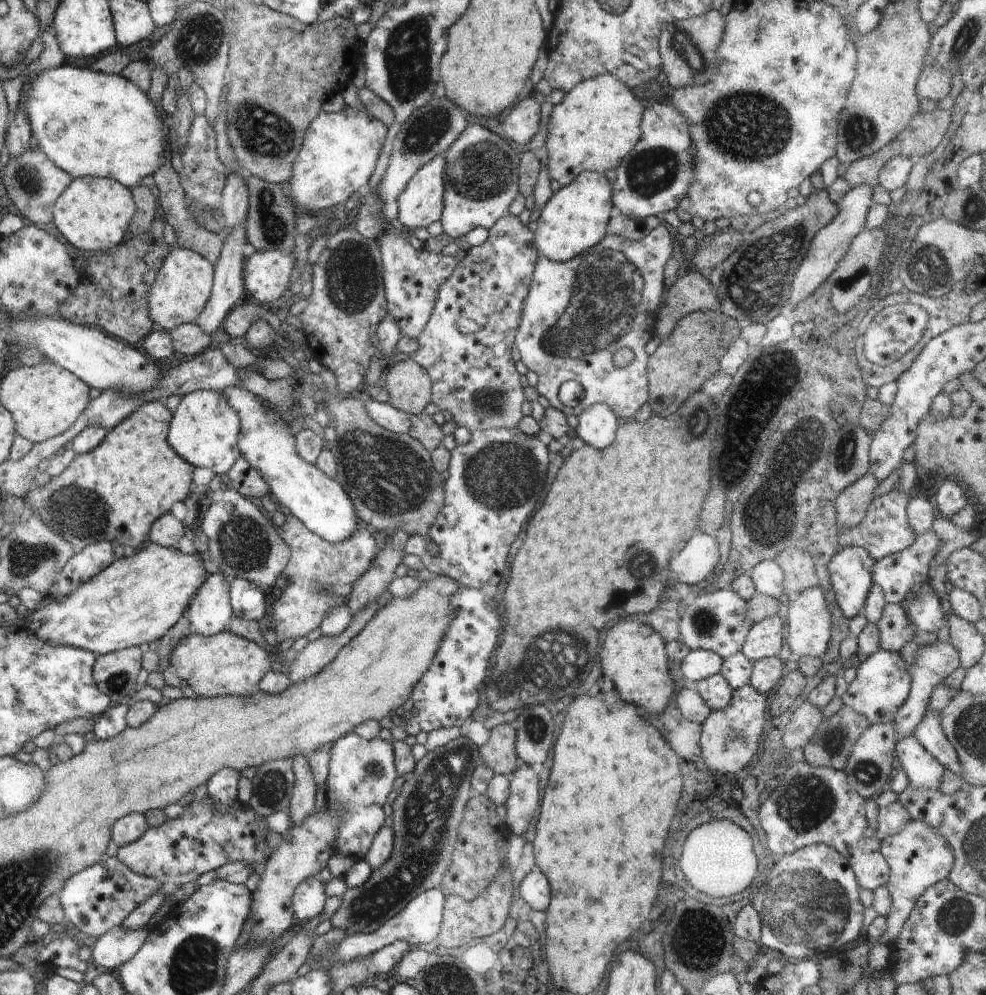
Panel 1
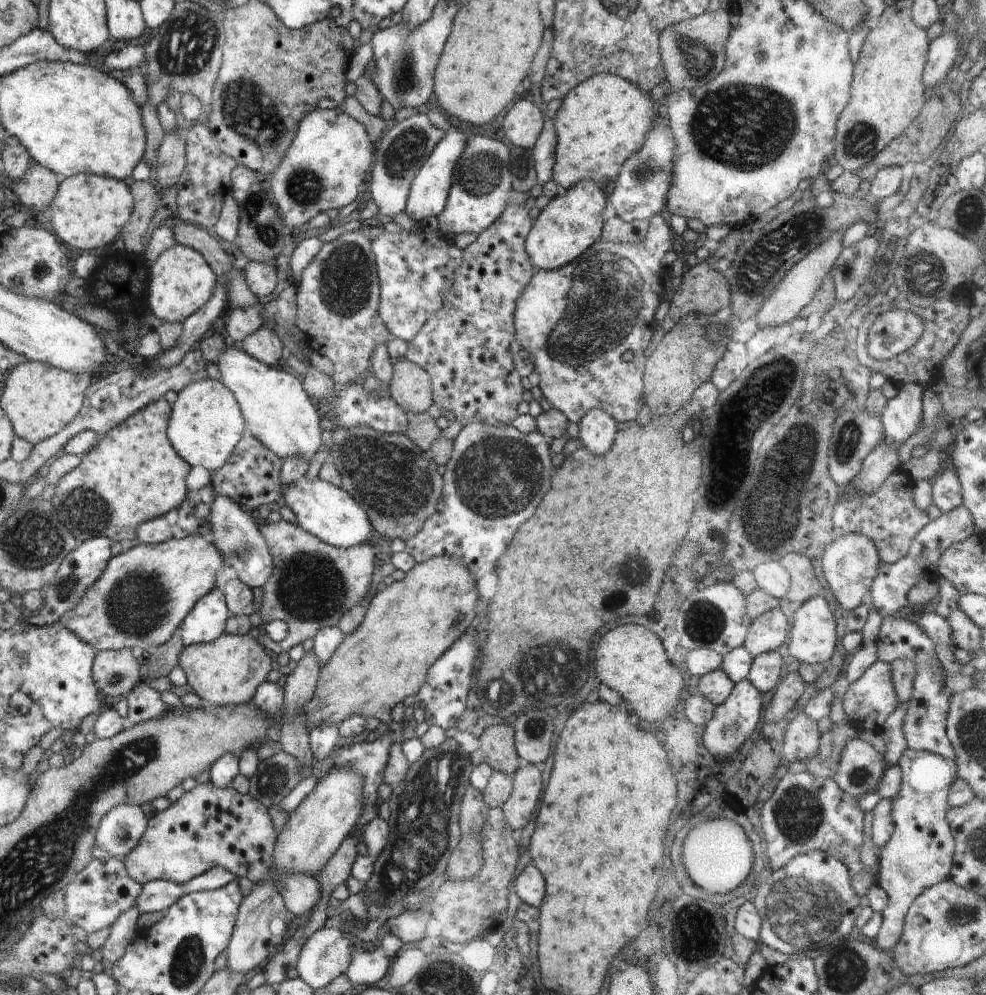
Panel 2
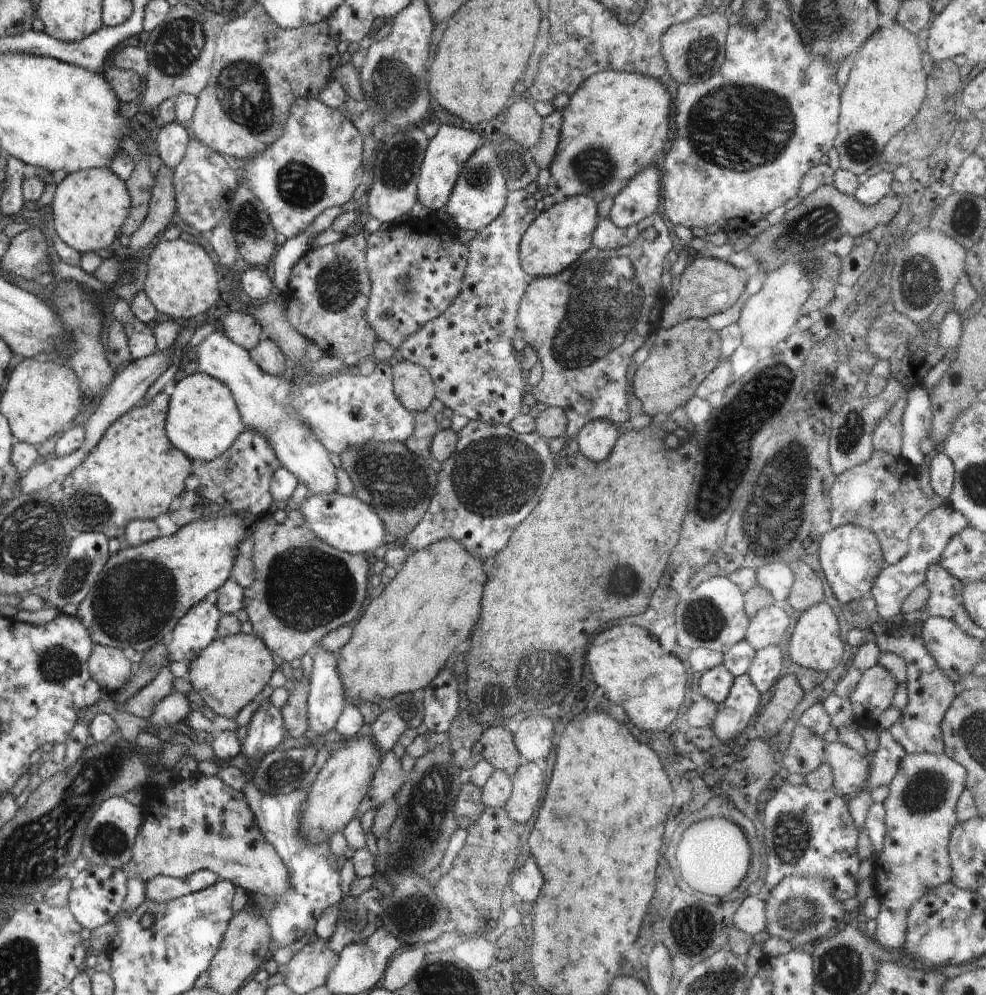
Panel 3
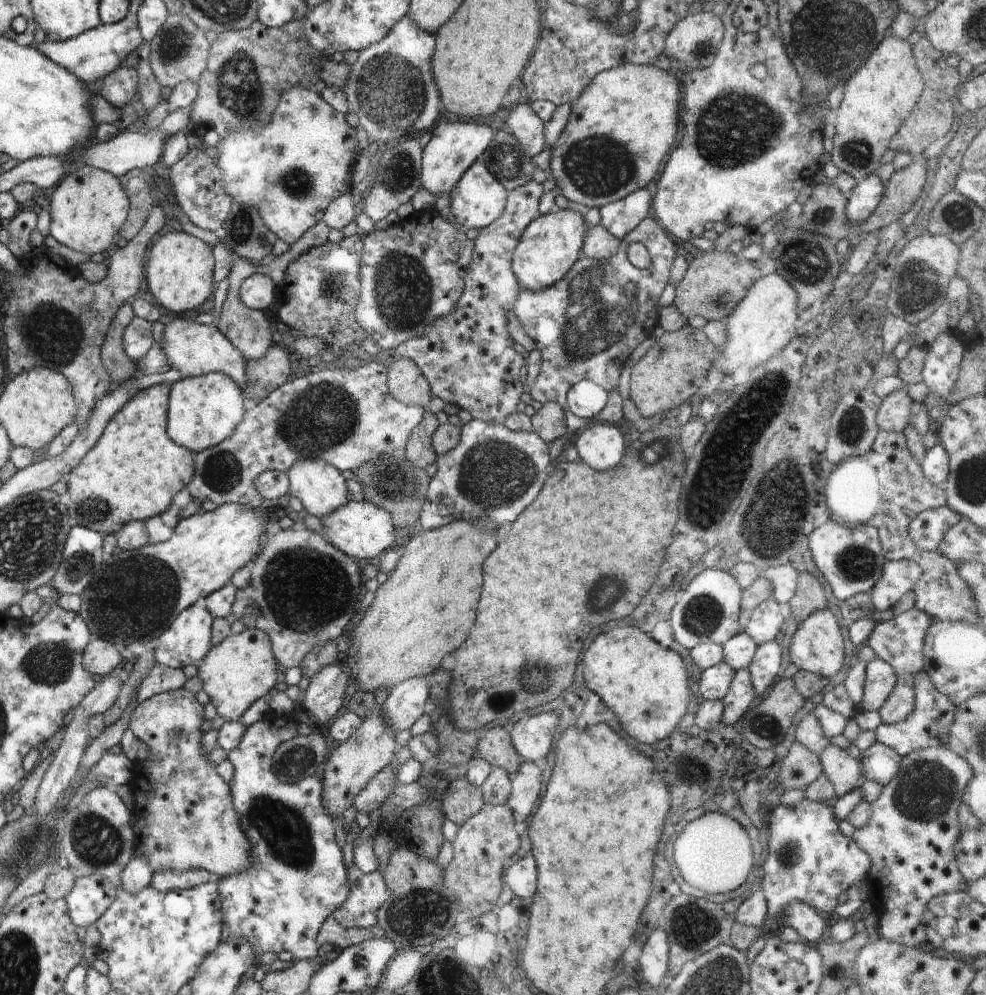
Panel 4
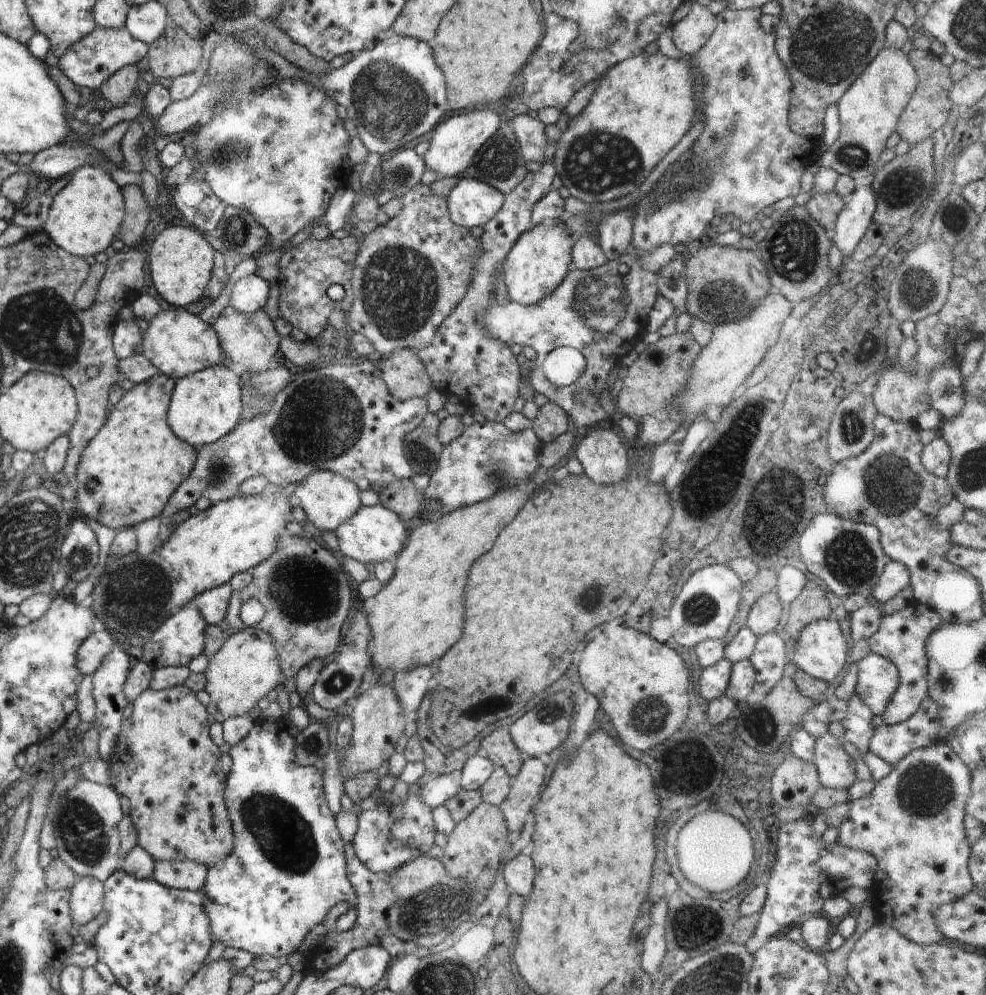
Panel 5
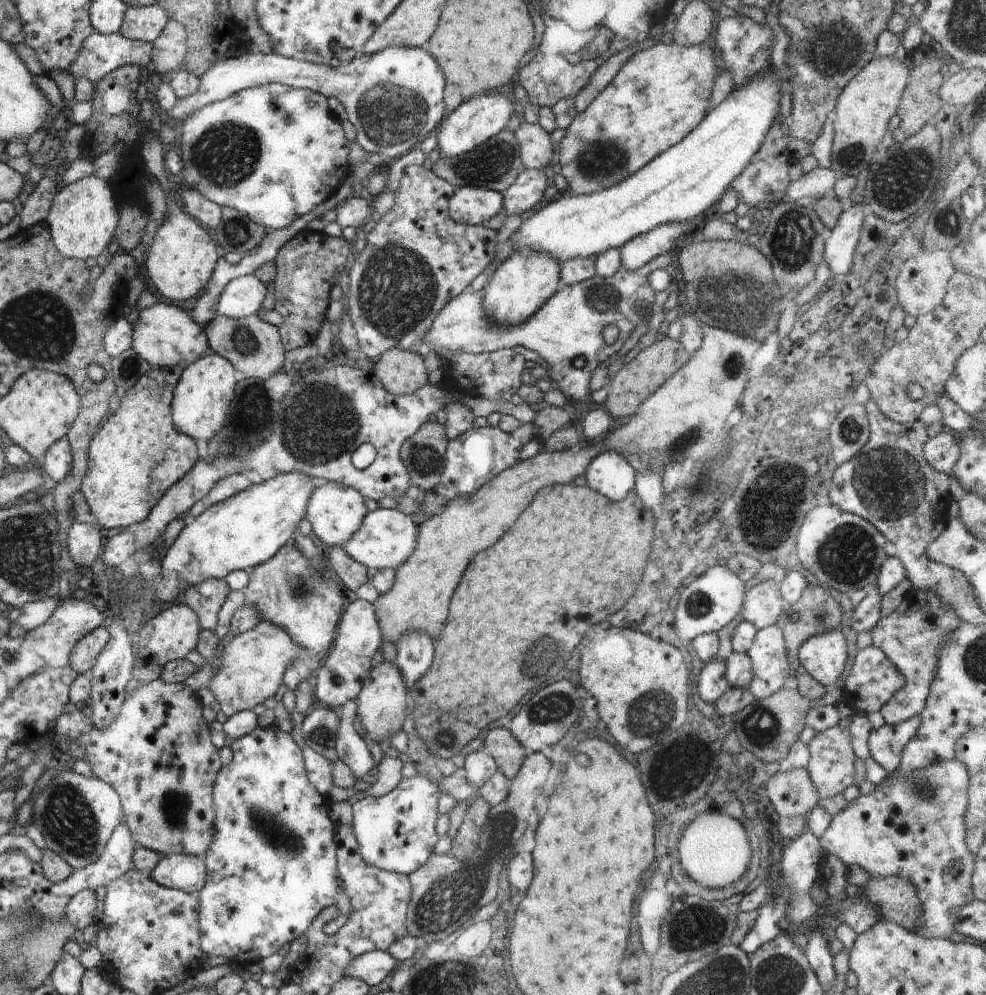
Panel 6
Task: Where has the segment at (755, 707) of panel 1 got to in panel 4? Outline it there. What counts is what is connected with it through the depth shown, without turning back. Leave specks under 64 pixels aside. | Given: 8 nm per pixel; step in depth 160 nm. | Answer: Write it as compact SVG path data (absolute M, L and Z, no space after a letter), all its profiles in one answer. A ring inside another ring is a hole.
M748 669L735 671L728 694L721 700L723 702L722 724L736 724L741 716L748 710L750 702L756 696Z

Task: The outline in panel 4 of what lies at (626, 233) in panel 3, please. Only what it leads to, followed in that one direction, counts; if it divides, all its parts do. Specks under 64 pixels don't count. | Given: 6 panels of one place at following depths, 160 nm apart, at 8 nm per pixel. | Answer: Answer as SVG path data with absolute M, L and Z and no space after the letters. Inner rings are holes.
M601 224L589 226L584 235L580 258L610 259L616 254L620 243L621 240L610 234Z

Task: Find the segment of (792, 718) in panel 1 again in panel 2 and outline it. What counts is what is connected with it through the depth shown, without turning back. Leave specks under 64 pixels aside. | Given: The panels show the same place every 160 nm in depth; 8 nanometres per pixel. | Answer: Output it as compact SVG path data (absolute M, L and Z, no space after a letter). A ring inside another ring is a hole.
M800 711L786 728L782 753L789 763L808 762L818 752L820 736L817 722Z

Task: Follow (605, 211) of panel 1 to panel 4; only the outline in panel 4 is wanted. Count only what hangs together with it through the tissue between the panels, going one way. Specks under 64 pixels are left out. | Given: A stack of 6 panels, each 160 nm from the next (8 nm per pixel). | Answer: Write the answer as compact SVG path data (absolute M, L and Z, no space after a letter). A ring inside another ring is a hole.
M573 209L537 216L522 233L511 260L512 270L522 288L535 291L556 284L581 256L588 229L584 215Z

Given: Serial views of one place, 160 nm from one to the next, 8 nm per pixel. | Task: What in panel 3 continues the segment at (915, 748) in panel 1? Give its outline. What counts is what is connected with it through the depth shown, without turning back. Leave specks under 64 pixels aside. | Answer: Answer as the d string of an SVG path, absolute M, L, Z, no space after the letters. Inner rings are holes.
M946 753L907 754L899 764L898 772L889 782L889 793L884 799L885 825L887 833L883 849L876 855L873 864L874 892L880 901L876 916L876 934L873 939L891 951L901 953L905 941L907 912L925 892L951 882L952 867L949 855L949 836L957 823L956 803L965 789L966 769L952 760Z

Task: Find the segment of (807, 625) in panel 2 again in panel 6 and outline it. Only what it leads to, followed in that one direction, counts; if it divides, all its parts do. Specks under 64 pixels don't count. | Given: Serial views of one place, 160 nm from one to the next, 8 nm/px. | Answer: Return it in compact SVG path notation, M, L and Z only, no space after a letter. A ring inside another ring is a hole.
M832 629L805 640L798 650L801 669L826 688L834 687L846 668L848 637L846 630Z

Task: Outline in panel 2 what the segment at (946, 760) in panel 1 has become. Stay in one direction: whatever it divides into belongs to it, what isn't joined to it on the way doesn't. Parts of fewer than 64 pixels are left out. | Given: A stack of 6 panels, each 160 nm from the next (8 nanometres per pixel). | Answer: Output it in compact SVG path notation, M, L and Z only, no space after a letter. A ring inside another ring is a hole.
M896 614L883 618L880 634L874 642L877 655L884 658L900 657L912 660L916 676L913 681L913 692L904 716L902 731L906 738L907 748L916 751L927 751L944 759L955 760L954 750L946 736L945 725L950 708L952 691L945 685L942 666L936 656L935 645L920 629L917 623L909 622Z

